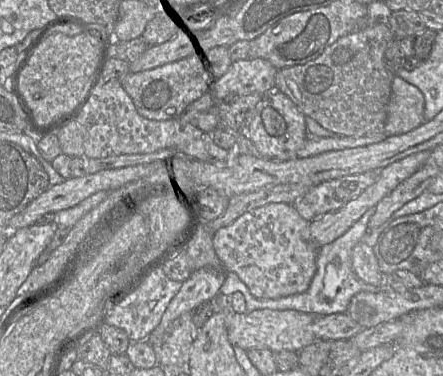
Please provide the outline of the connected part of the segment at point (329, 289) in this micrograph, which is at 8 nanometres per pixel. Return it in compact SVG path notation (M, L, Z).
M374 208L367 210L364 215L333 242L318 246L317 270L309 288L299 294L294 294L278 299L256 298L252 295L247 285L234 272L226 272L225 281L220 288L220 293L231 297L235 292L243 294L246 302L246 313L258 309L295 310L314 315L315 317L334 313L346 313L352 298L361 291L378 292L382 287L367 284L357 277L352 269L351 253L354 246L362 241L368 232L368 222L374 213Z

